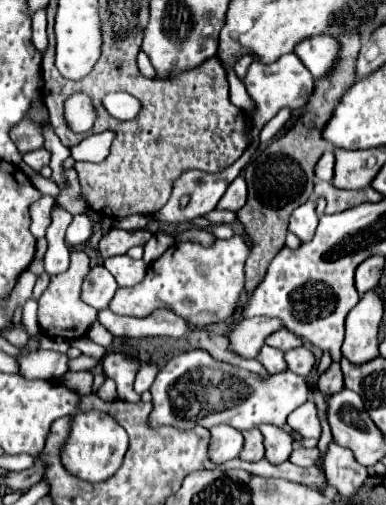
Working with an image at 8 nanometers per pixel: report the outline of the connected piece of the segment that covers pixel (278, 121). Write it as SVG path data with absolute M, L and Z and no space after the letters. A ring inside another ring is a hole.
M282 109L264 129L262 129L262 135L260 135L260 141L268 141L272 137L276 137L276 133L286 125L286 121L290 119L290 109Z

